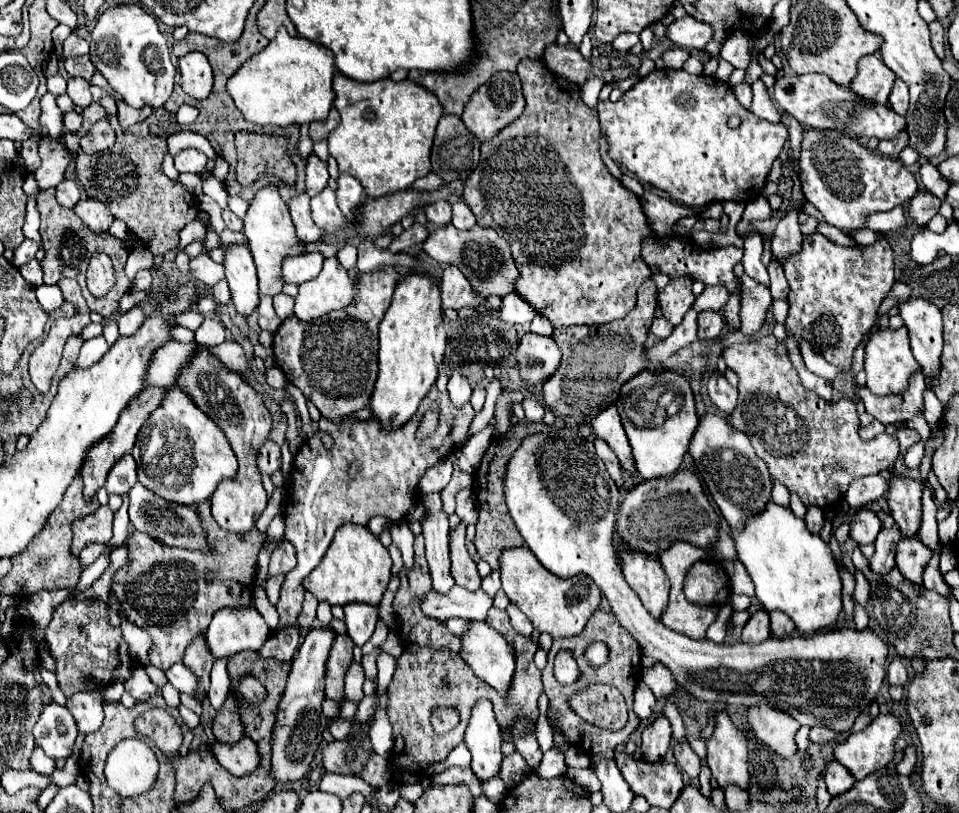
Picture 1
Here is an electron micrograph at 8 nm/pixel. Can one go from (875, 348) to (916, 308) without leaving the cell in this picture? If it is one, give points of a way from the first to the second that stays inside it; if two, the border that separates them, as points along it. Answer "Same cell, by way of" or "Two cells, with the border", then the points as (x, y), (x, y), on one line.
Two cells, with the border (904, 325), (907, 327), (909, 333), (910, 347), (913, 356), (915, 356), (915, 358), (917, 359), (920, 369)

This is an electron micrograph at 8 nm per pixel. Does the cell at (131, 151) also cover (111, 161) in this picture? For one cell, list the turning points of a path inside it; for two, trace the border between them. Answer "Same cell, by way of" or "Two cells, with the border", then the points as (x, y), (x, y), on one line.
Same cell, by way of (122, 159)

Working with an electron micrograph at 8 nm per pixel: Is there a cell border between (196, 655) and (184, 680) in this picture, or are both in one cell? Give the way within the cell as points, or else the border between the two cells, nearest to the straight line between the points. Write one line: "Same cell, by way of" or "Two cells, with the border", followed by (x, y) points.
Two cells, with the border (182, 661), (184, 667), (187, 667), (191, 672), (194, 672), (196, 679), (199, 679), (199, 685), (196, 685), (195, 693), (194, 695), (192, 695)

